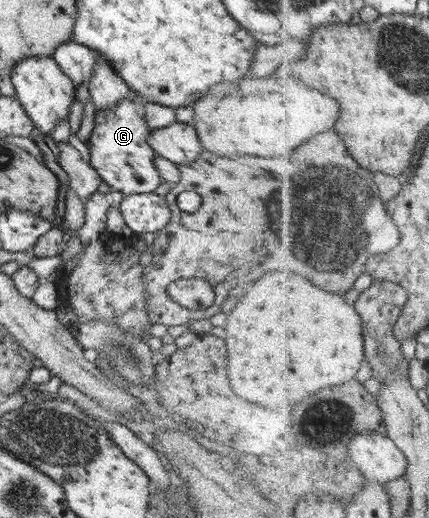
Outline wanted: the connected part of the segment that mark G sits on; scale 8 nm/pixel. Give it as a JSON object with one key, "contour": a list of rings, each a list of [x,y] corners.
{"contour":[[[121,99],[117,105],[106,110],[97,110],[93,117],[94,126],[84,142],[89,152],[88,164],[106,183],[110,190],[125,194],[151,193],[162,179],[153,165],[155,151],[146,142],[150,127],[142,112],[142,102]]]}

